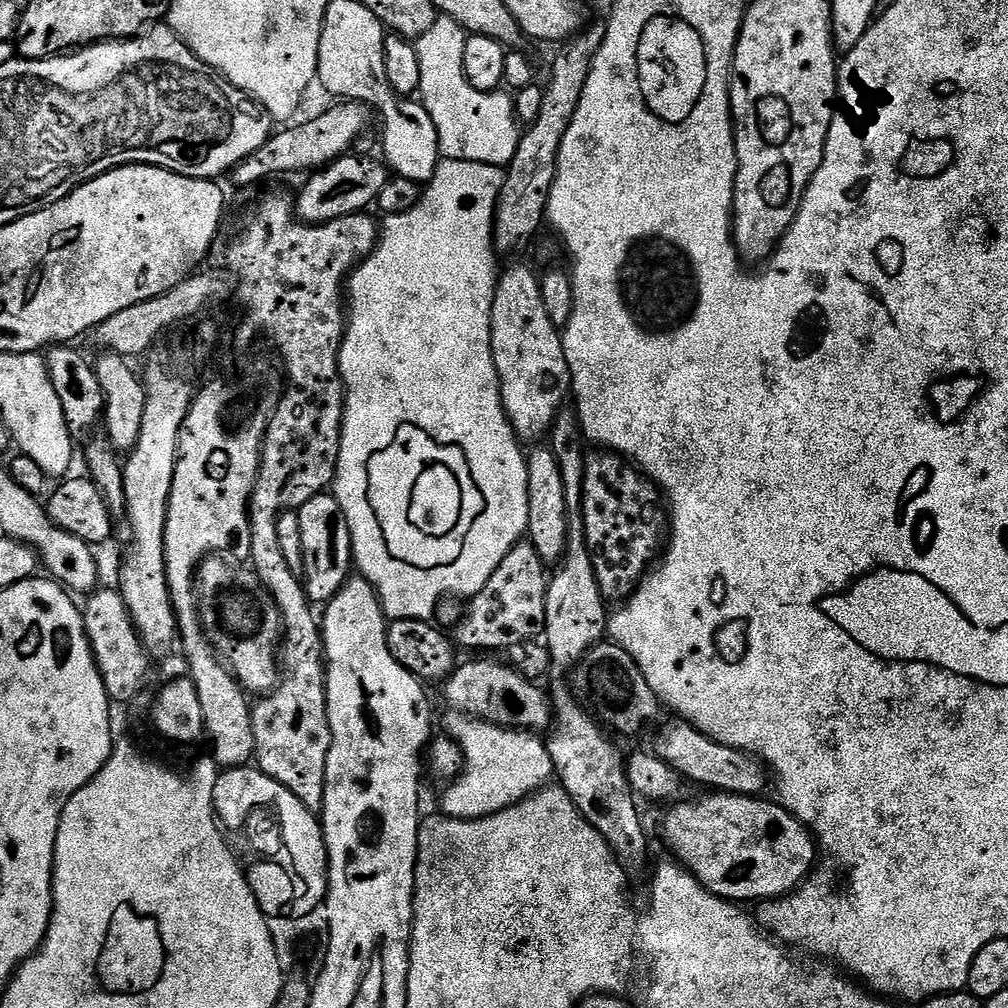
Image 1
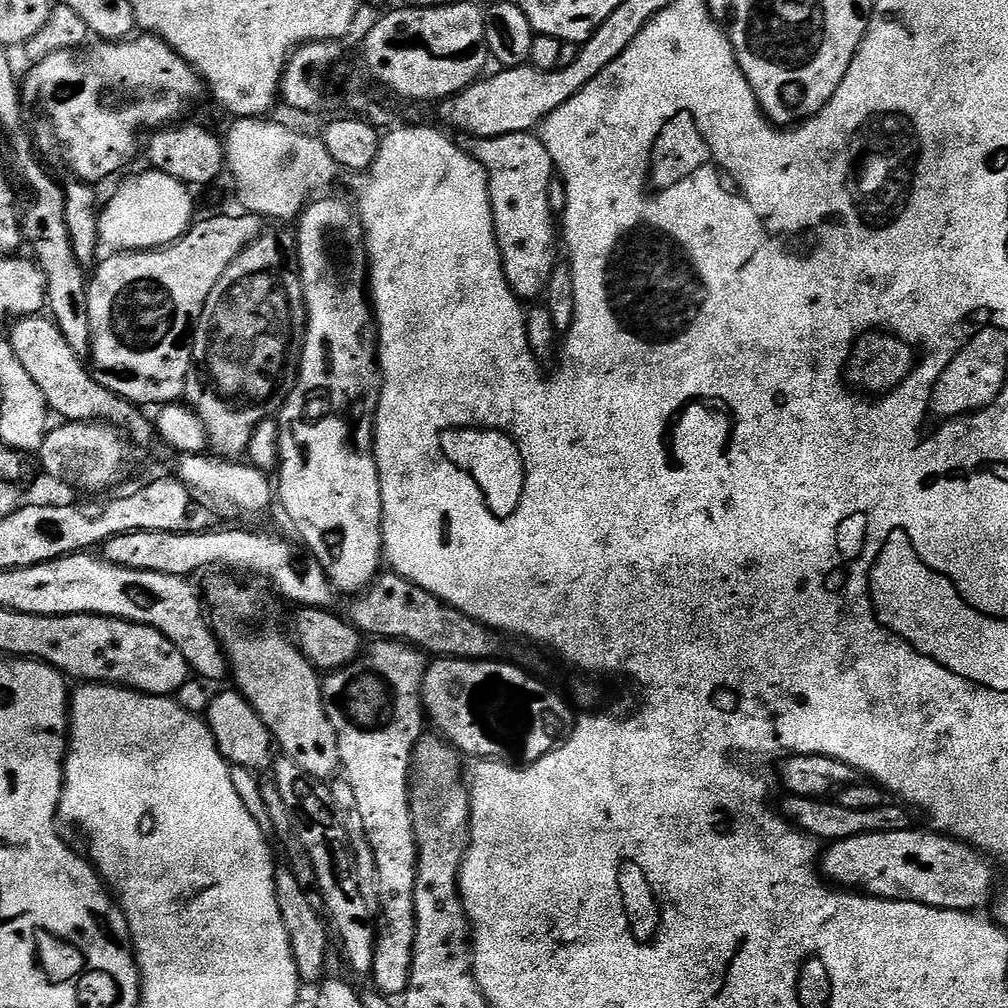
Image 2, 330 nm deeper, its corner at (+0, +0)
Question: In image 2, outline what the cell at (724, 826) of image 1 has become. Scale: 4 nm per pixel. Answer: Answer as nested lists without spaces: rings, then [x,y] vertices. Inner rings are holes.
[[[913,826],[897,832],[867,832],[854,838],[831,841],[822,852],[823,875],[841,889],[855,890],[865,896],[879,896],[882,900],[913,900],[931,908],[959,912],[983,909],[980,907],[988,899],[993,899],[992,883],[996,880],[993,861],[979,848],[973,848],[954,836],[935,830],[919,832],[918,829]]]

